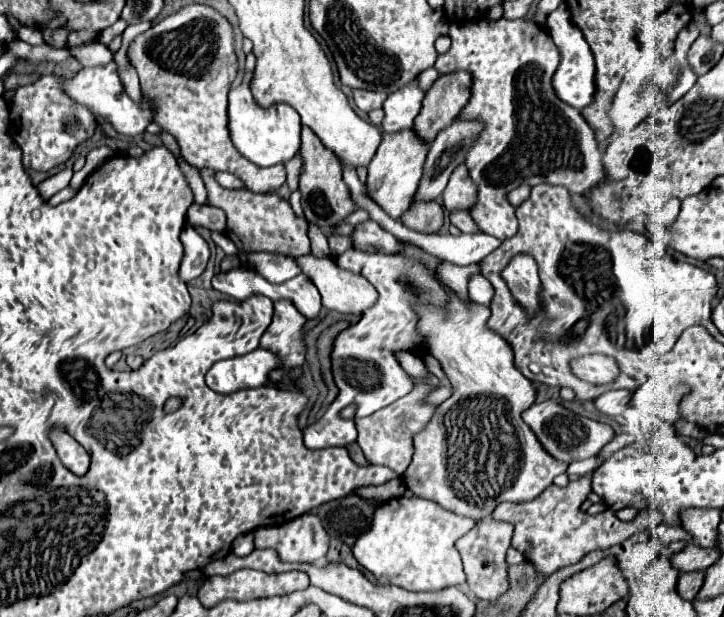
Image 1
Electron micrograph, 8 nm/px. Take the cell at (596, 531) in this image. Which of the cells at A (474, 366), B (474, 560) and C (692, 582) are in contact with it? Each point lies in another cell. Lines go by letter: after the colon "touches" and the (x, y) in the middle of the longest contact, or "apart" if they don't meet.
A: touches (519, 502)
B: touches (509, 523)
C: apart

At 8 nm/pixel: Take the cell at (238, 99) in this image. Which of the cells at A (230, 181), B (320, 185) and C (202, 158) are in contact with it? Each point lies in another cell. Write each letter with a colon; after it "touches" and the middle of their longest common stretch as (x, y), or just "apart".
A: apart
B: touches (300, 139)
C: touches (235, 145)

